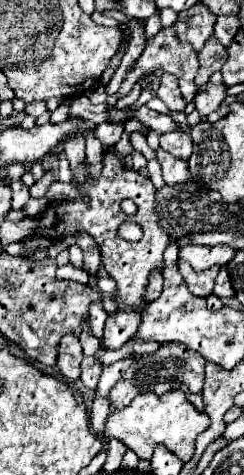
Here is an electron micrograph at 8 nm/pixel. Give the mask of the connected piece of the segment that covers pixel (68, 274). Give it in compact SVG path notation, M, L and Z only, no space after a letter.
M62 251L56 257L56 263L58 263L58 271L56 271L56 277L58 279L64 279L64 281L80 281L80 283L88 283L90 281L90 275L84 269L76 269L74 265L70 265L68 251Z

